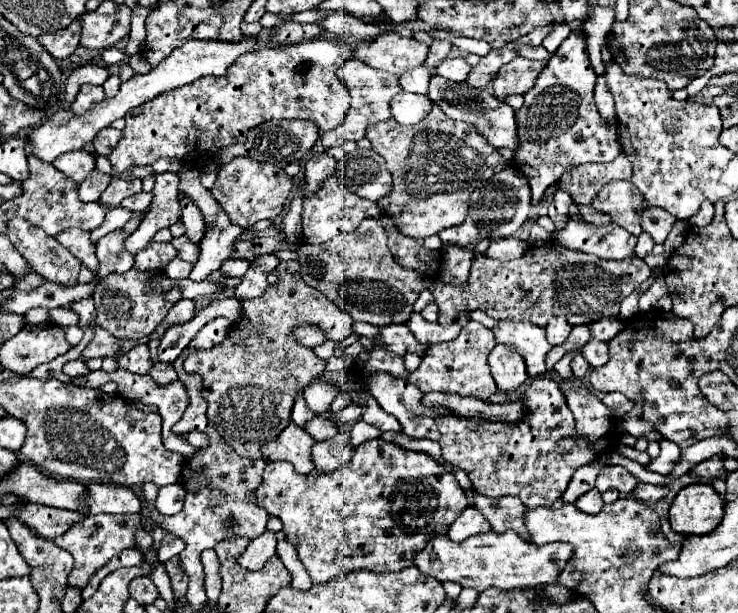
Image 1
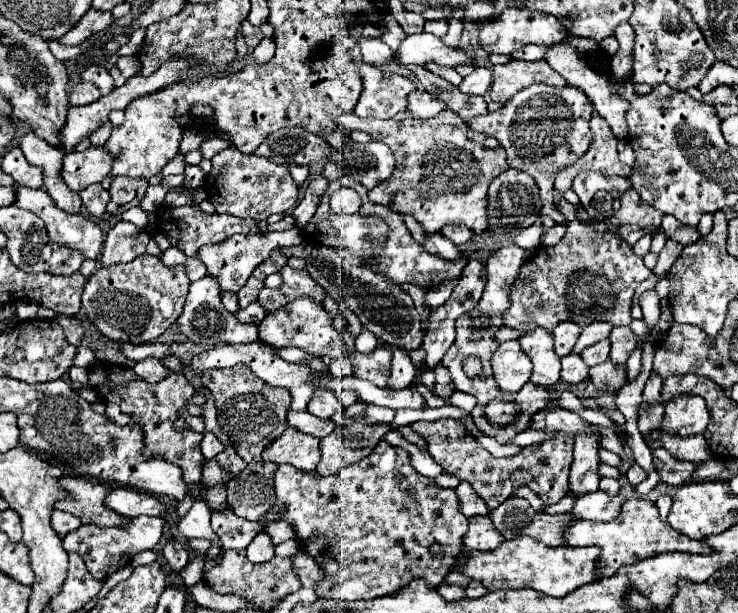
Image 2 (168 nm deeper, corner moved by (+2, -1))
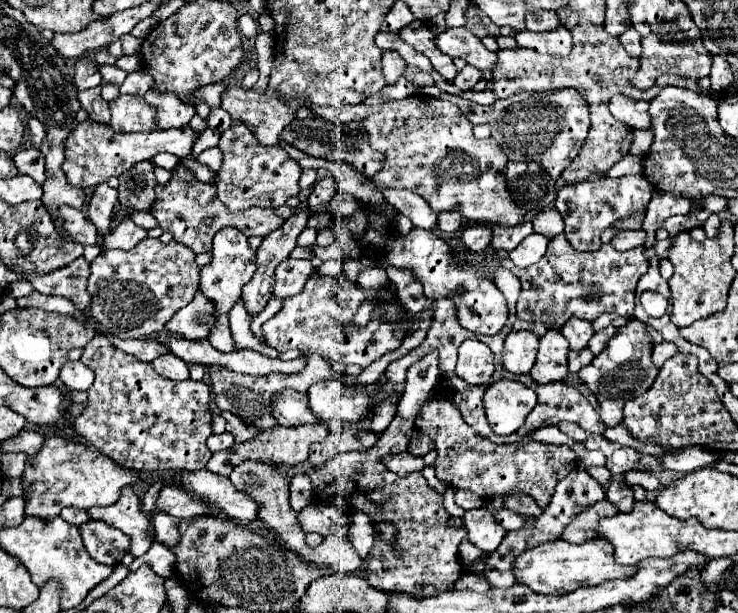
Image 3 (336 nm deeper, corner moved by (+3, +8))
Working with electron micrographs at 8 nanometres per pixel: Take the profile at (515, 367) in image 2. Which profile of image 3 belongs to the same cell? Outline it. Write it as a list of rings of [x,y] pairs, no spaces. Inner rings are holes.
[[[511,332],[505,340],[503,364],[513,374],[529,374],[537,360],[539,336],[533,332]]]

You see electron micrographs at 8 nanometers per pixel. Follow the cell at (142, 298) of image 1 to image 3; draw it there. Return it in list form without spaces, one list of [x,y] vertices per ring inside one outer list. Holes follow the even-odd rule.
[[[143,238],[133,250],[103,250],[91,262],[91,276],[89,276],[89,294],[93,296],[89,306],[89,316],[103,326],[105,332],[115,334],[119,338],[145,338],[163,332],[165,324],[173,318],[177,310],[187,306],[195,292],[199,290],[199,272],[201,266],[195,262],[195,254],[171,240],[163,244],[159,238]]]

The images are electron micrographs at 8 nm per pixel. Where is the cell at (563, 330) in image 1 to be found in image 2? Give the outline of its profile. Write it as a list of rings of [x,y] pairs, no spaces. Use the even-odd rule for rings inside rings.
[[[558,323],[558,327],[552,331],[554,335],[554,349],[560,357],[568,355],[580,335],[580,325],[578,323]]]

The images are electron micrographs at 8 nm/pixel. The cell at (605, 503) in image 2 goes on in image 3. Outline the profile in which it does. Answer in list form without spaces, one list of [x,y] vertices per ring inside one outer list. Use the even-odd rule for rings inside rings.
[[[613,480],[609,490],[607,490],[607,496],[605,496],[609,502],[613,502],[621,512],[629,512],[633,510],[633,490],[631,486],[627,486],[623,480]]]

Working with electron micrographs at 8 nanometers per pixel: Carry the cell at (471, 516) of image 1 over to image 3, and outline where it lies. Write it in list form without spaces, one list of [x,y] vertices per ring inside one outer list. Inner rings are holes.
[[[485,508],[467,510],[463,516],[463,524],[467,528],[469,540],[487,554],[497,550],[497,546],[501,544],[505,532],[507,532],[499,522],[495,522],[493,514]]]

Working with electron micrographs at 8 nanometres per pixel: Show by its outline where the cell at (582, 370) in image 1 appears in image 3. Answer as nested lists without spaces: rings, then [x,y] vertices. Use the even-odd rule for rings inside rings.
[[[589,348],[581,352],[569,352],[569,370],[579,372],[583,366],[587,366],[593,360],[593,352]]]

